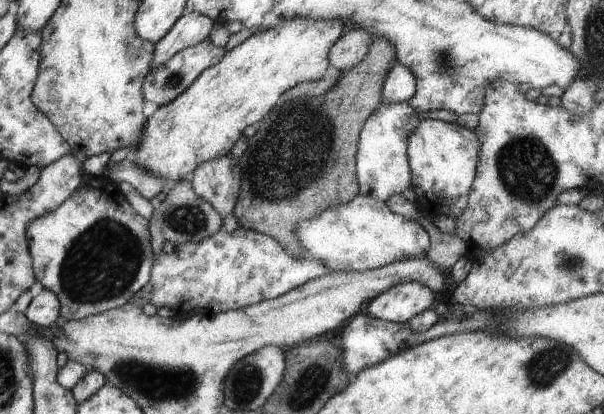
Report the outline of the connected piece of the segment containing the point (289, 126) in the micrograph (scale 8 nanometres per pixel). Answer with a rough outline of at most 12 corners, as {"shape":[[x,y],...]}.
{"shape":[[397,61],[279,100],[243,158],[238,226],[307,258],[298,224],[360,194],[363,124]]}

